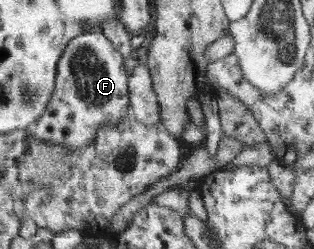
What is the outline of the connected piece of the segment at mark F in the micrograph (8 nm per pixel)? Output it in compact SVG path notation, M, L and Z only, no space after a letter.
M96 27L92 32L84 32L70 40L62 59L58 62L57 87L54 99L50 100L49 109L42 115L30 132L34 140L68 148L85 148L97 140L97 130L106 125L119 125L125 117L132 115L130 93L130 75L124 69L122 53L112 45L112 41L102 33L102 27Z

